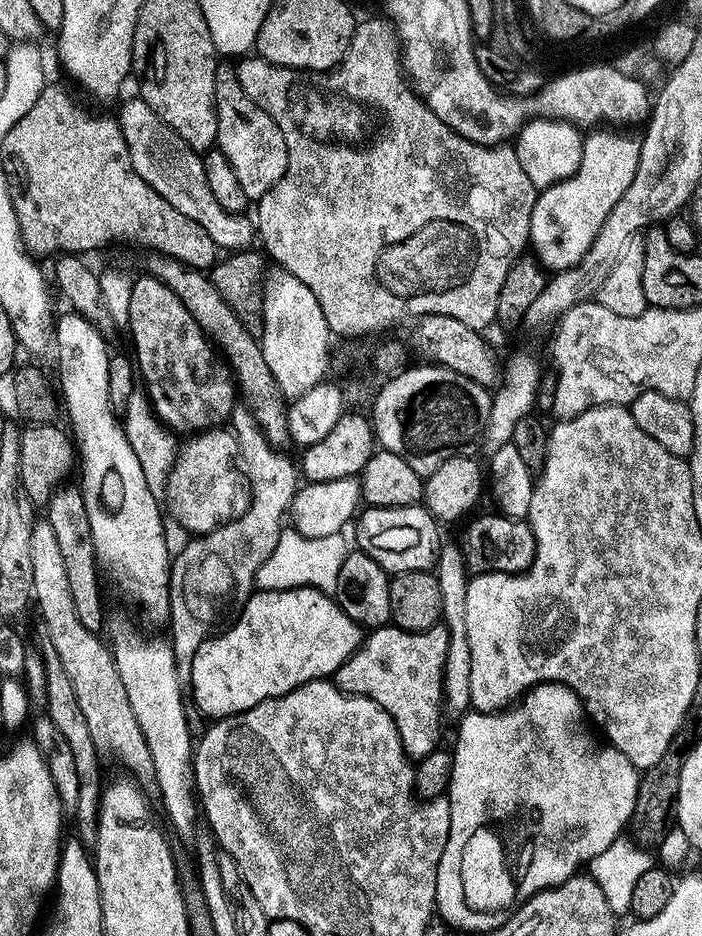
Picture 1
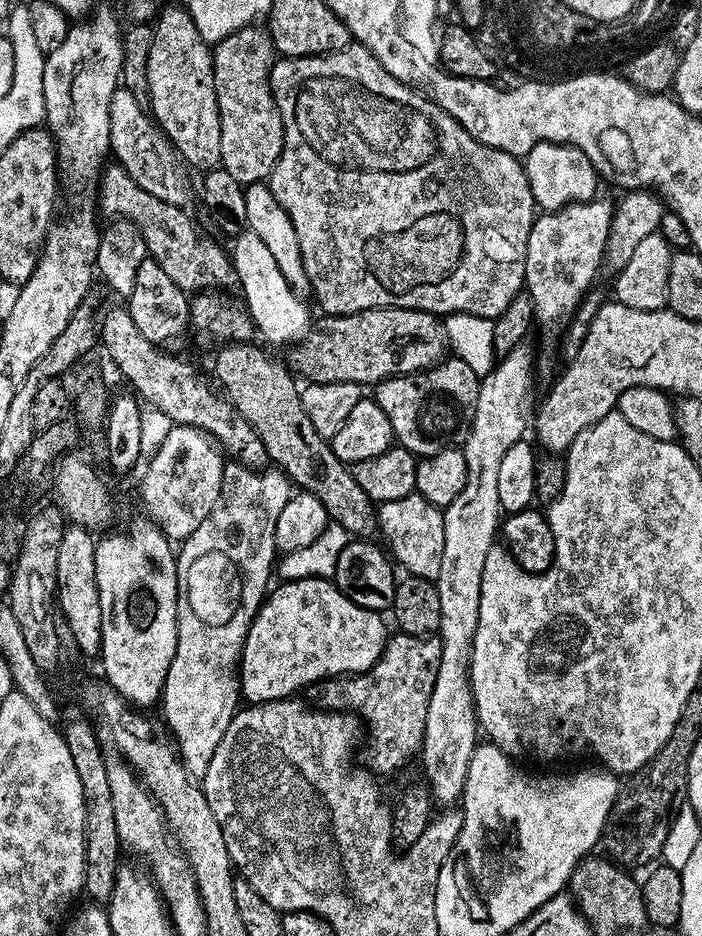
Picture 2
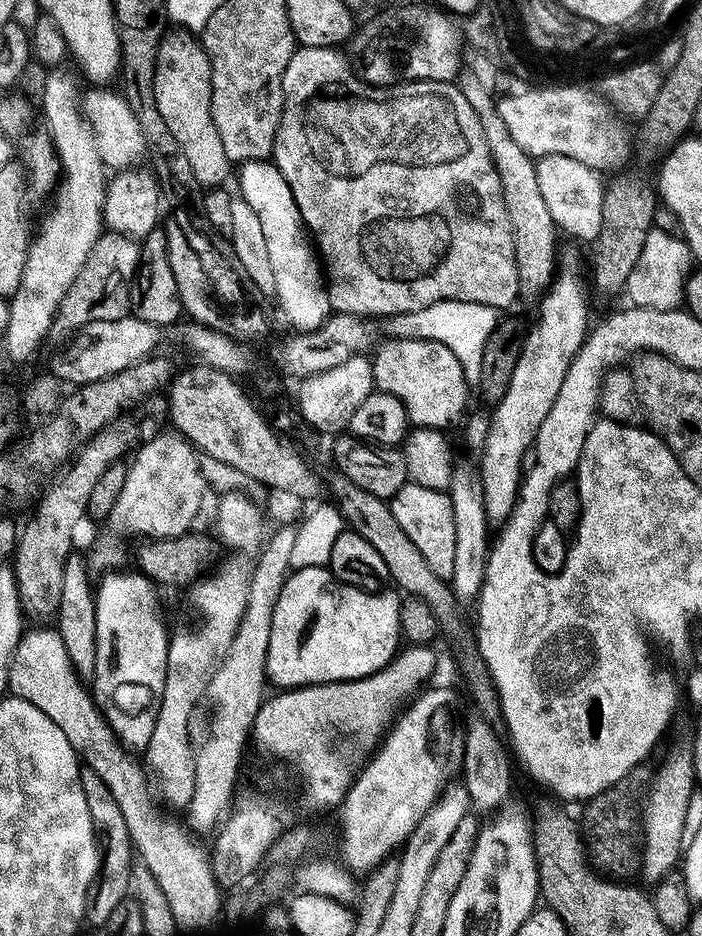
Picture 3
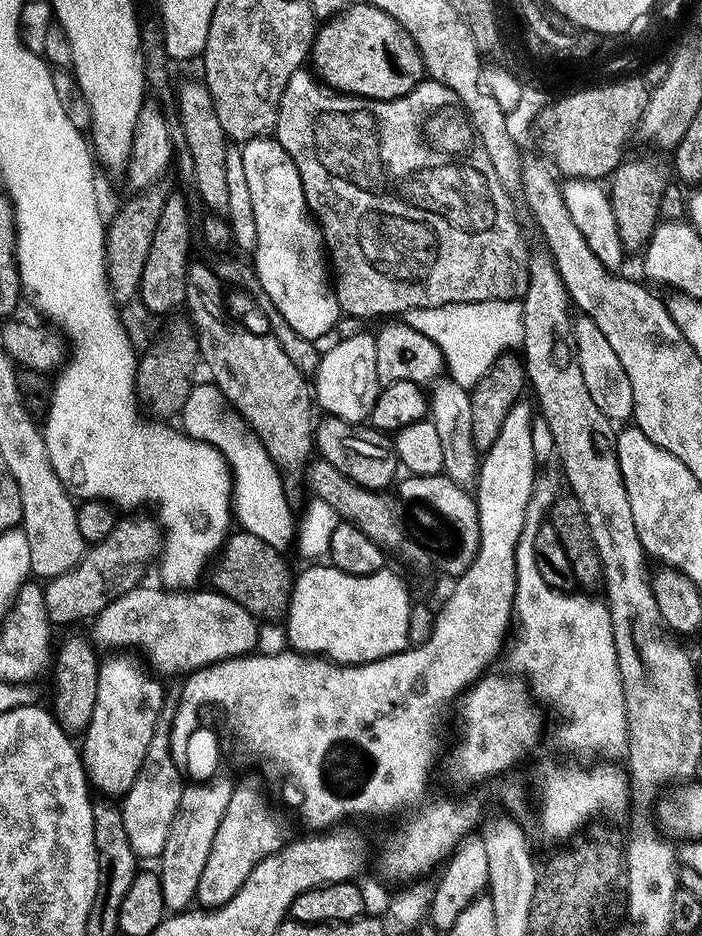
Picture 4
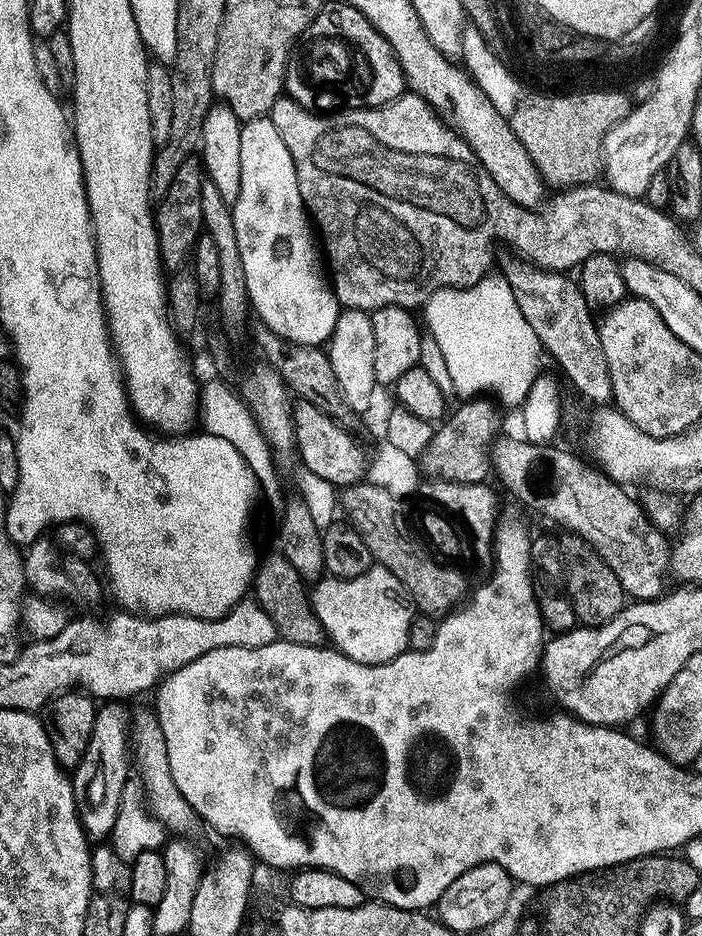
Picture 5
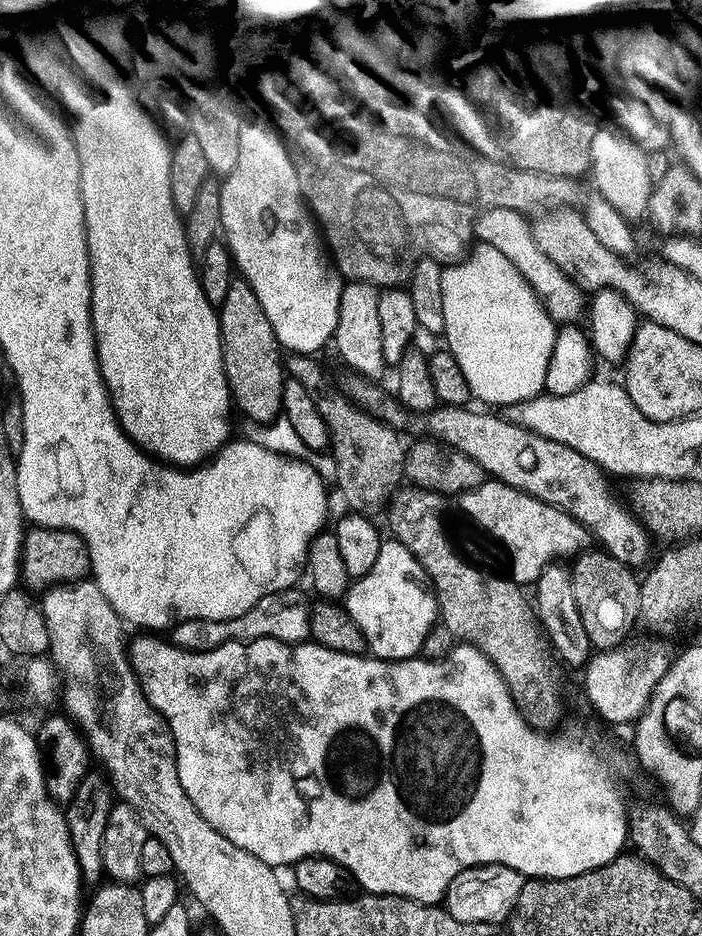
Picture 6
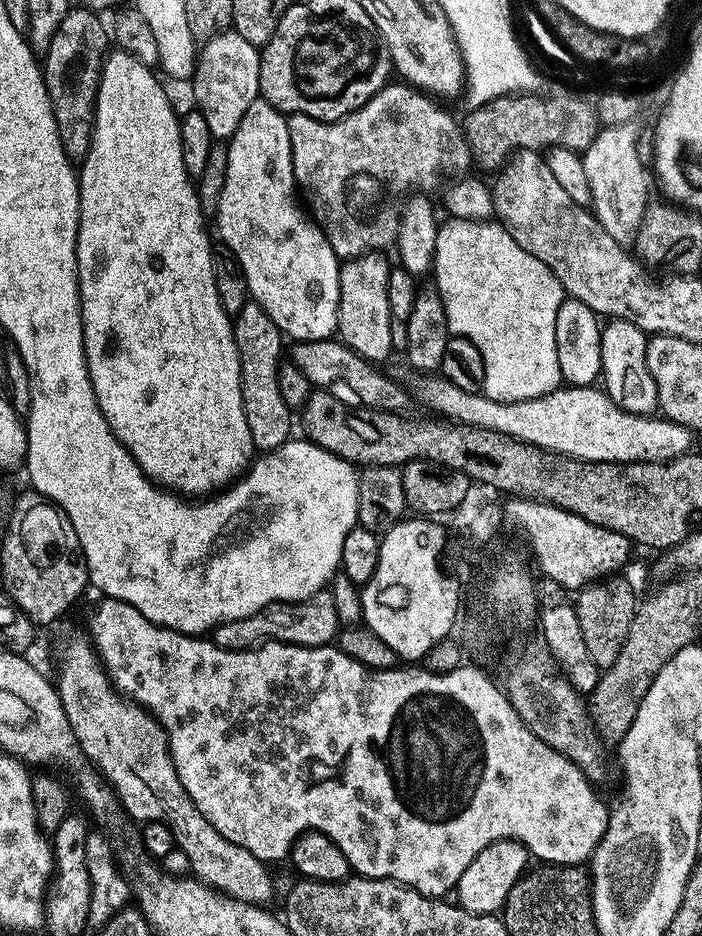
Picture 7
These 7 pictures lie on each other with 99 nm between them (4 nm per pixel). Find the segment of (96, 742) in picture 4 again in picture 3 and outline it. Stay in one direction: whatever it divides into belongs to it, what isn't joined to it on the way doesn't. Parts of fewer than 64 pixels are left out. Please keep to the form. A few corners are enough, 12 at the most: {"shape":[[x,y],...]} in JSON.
{"shape":[[112,572],[96,594],[90,691],[147,749],[166,686],[157,585]]}

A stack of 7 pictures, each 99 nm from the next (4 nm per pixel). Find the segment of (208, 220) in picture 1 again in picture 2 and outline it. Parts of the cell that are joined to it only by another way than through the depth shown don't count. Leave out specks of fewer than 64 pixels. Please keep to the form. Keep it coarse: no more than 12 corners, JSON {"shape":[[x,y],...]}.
{"shape":[[110,98],[115,163],[179,208],[188,188],[176,149],[145,105]]}

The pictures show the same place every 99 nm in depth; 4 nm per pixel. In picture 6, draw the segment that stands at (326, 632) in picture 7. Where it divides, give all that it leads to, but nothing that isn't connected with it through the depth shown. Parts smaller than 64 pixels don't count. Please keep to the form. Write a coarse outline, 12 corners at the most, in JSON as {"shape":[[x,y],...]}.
{"shape":[[291,588],[226,620],[188,619],[171,643],[192,651],[232,640],[303,643],[310,606]]}

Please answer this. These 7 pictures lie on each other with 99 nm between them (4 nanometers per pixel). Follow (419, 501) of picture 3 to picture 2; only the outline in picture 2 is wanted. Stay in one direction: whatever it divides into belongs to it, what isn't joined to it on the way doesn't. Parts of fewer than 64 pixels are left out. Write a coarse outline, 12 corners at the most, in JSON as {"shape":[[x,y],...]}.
{"shape":[[413,494],[379,505],[379,531],[409,576],[436,581],[443,511]]}

